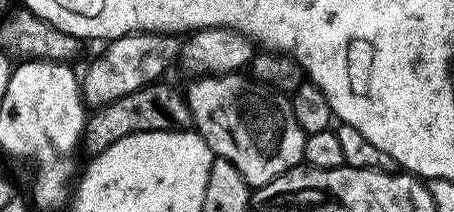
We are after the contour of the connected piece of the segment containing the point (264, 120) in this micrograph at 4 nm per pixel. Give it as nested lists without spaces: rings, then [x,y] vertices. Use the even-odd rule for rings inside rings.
[[[215,75],[194,80],[189,100],[187,96],[192,127],[209,143],[214,157],[231,162],[250,186],[269,184],[304,161],[307,134],[299,122],[277,118],[283,116],[281,108],[237,108],[235,92],[227,92],[225,84],[215,84]]]

